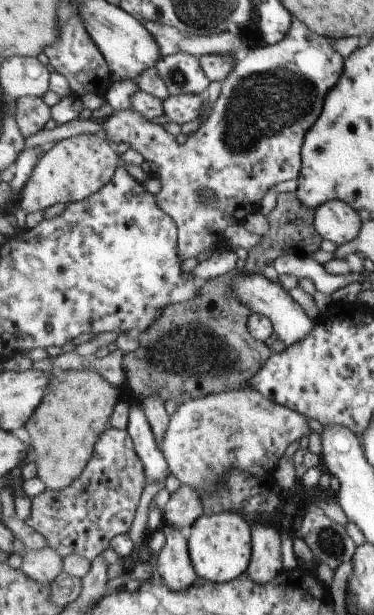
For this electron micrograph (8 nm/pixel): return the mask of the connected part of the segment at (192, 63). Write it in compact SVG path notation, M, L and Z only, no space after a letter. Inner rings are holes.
M174 53L162 57L155 65L172 95L206 94L210 79L201 67L200 59L190 53Z

